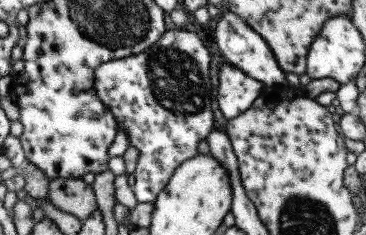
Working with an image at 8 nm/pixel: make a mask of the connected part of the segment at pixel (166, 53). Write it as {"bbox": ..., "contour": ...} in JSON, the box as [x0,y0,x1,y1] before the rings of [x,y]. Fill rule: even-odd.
{"bbox":[93,28,213,203],"contour":[[[188,28],[165,30],[152,46],[138,55],[101,63],[93,71],[93,90],[99,102],[113,114],[117,128],[127,130],[129,145],[137,150],[134,185],[131,187],[137,203],[152,203],[164,189],[172,171],[185,159],[197,154],[196,145],[207,139],[213,126],[211,113],[211,85],[209,79],[209,51],[201,39]]]}

